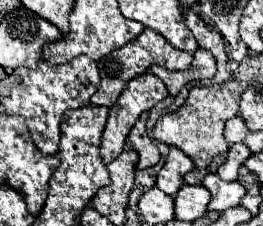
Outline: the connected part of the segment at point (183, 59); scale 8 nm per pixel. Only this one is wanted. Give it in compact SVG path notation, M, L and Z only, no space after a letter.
M144 29L134 41L126 43L124 47L112 51L108 57L102 57L98 61L98 69L100 69L100 77L102 77L102 83L100 83L100 89L98 93L90 99L94 105L104 105L104 107L112 107L122 89L126 87L126 83L142 73L148 71L150 65L162 65L166 69L174 69L174 71L182 71L182 69L188 69L192 63L192 55L186 53L186 51L180 51L176 47L172 47L160 33L156 33L154 29Z

